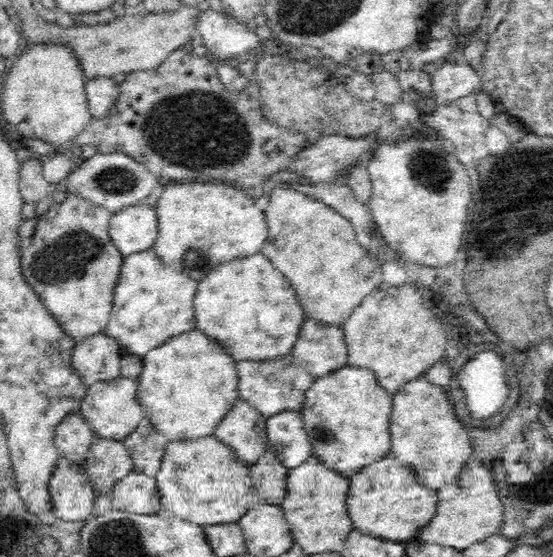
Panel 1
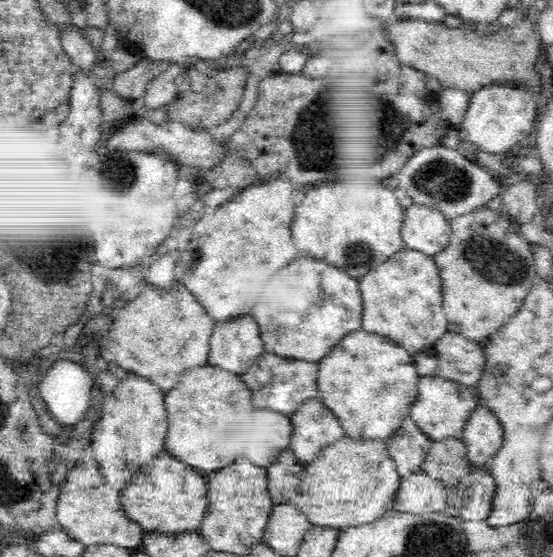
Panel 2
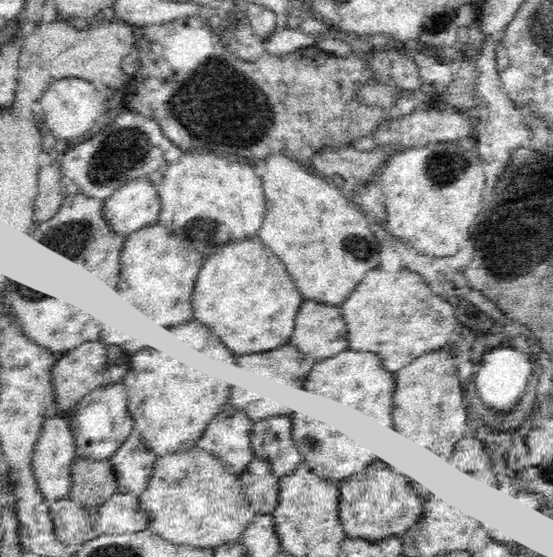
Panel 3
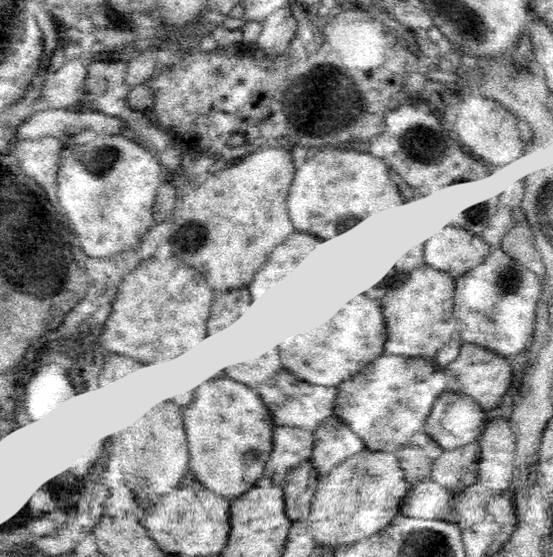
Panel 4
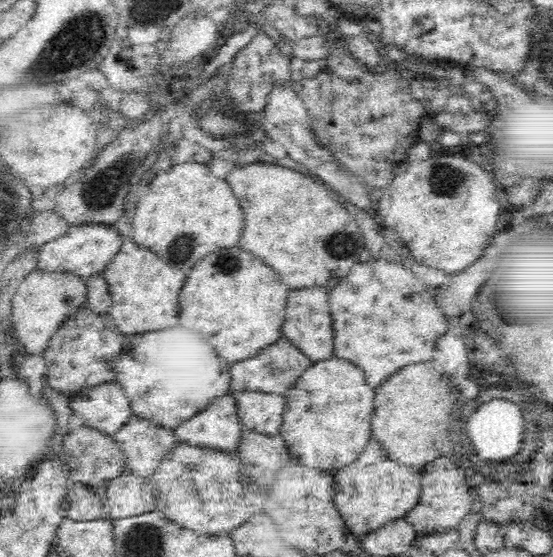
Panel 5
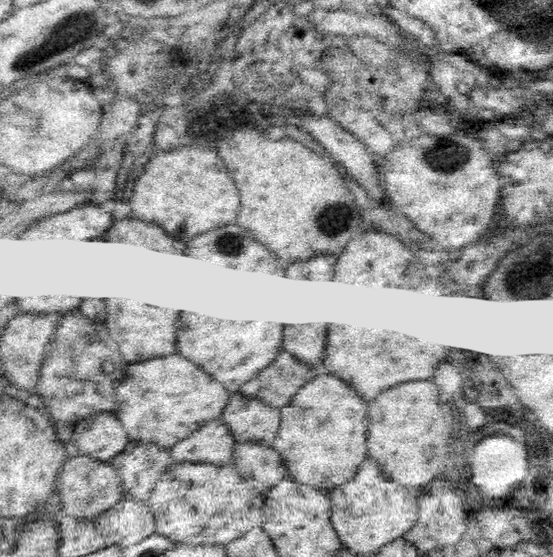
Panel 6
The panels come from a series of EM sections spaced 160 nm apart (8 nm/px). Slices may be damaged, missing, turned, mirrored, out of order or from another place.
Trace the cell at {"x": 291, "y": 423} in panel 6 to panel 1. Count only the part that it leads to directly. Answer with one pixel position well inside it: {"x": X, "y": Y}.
{"x": 347, "y": 417}

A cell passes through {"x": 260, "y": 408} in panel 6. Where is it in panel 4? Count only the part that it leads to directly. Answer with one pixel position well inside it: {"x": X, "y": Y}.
{"x": 292, "y": 446}

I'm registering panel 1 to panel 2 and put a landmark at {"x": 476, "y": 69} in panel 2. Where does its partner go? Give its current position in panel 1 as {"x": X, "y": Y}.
{"x": 76, "y": 69}

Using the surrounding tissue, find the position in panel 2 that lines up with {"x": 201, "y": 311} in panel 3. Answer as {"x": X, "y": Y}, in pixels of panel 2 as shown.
{"x": 357, "y": 322}

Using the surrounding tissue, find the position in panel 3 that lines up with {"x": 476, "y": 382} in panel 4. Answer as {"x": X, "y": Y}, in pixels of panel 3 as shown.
{"x": 78, "y": 381}

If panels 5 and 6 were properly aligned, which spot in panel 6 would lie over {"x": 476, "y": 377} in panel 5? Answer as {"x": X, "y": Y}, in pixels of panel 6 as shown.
{"x": 475, "y": 401}

